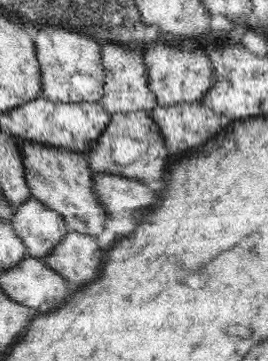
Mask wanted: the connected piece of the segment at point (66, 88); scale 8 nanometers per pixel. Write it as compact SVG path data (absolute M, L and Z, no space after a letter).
M44 26L32 35L36 57L42 70L42 98L56 103L102 101L105 92L105 69L100 53L101 45L81 34L74 34L56 26Z

